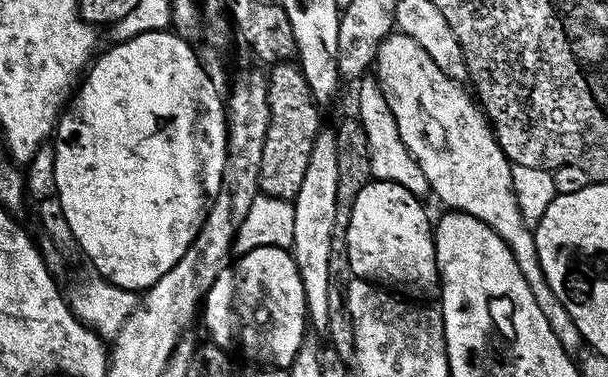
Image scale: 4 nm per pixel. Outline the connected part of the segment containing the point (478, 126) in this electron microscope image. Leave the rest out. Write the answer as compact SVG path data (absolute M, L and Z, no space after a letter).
M394 31L382 40L375 61L376 70L375 83L387 98L391 114L395 114L399 138L403 138L403 146L407 146L411 158L419 162L419 170L423 170L423 178L427 178L430 193L434 197L437 195L446 209L479 218L479 222L491 226L491 230L503 238L523 278L527 278L527 286L531 286L531 295L539 310L543 310L547 326L555 330L555 338L559 338L566 352L576 353L583 344L579 326L571 322L567 306L555 298L555 290L551 290L547 278L543 278L533 228L526 224L515 198L513 164L498 146L478 101L468 91L465 93L458 81L443 74L443 70L431 62L427 50L404 32Z

